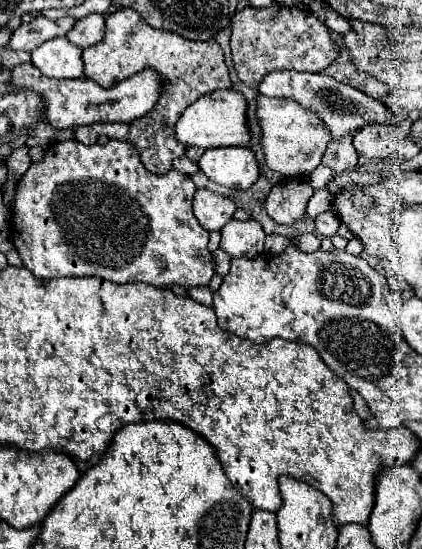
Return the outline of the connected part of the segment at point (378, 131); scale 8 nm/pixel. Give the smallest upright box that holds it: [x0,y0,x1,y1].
[352,125,400,159]

